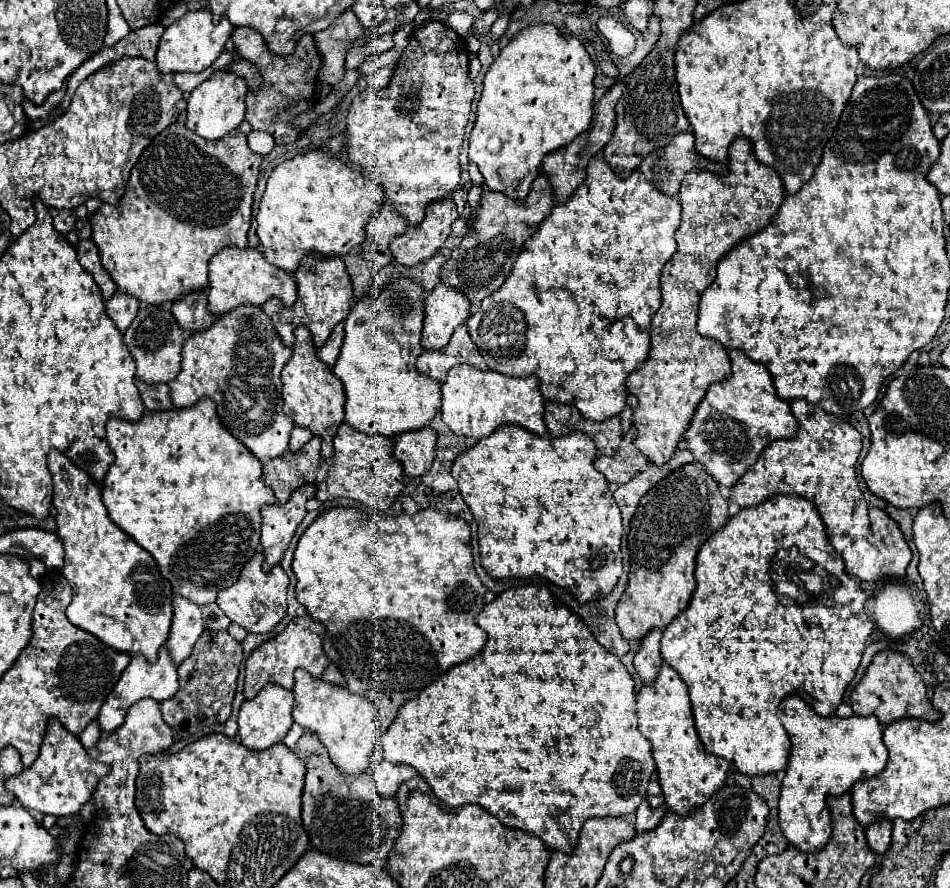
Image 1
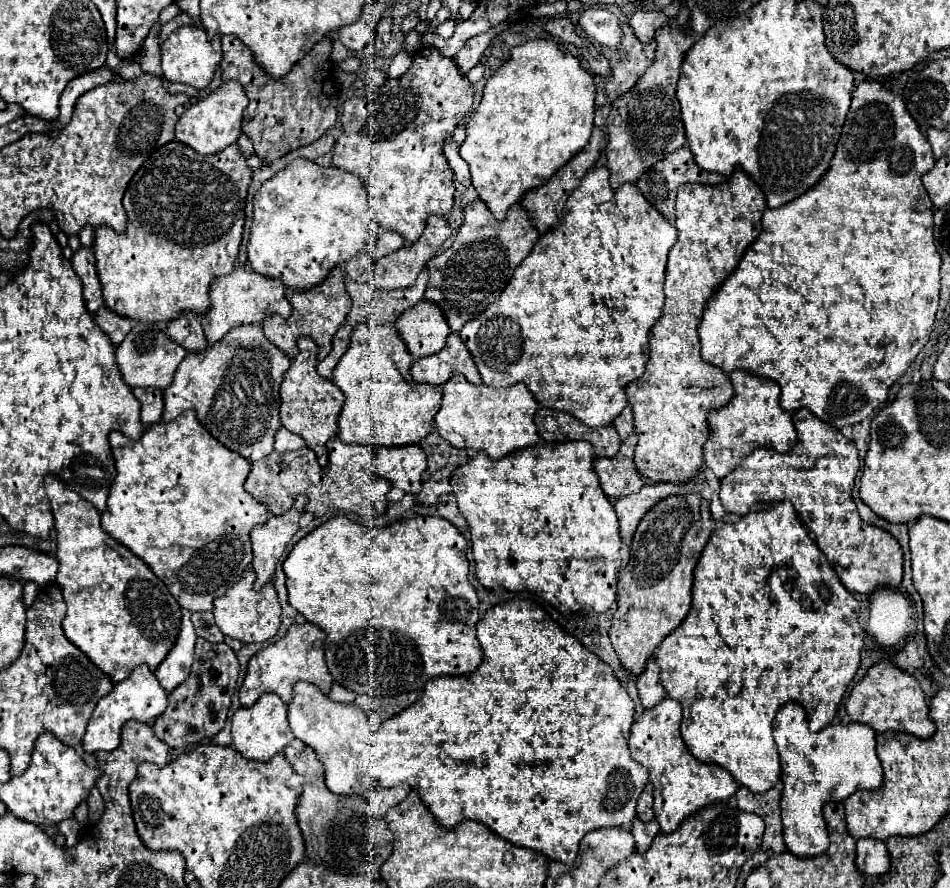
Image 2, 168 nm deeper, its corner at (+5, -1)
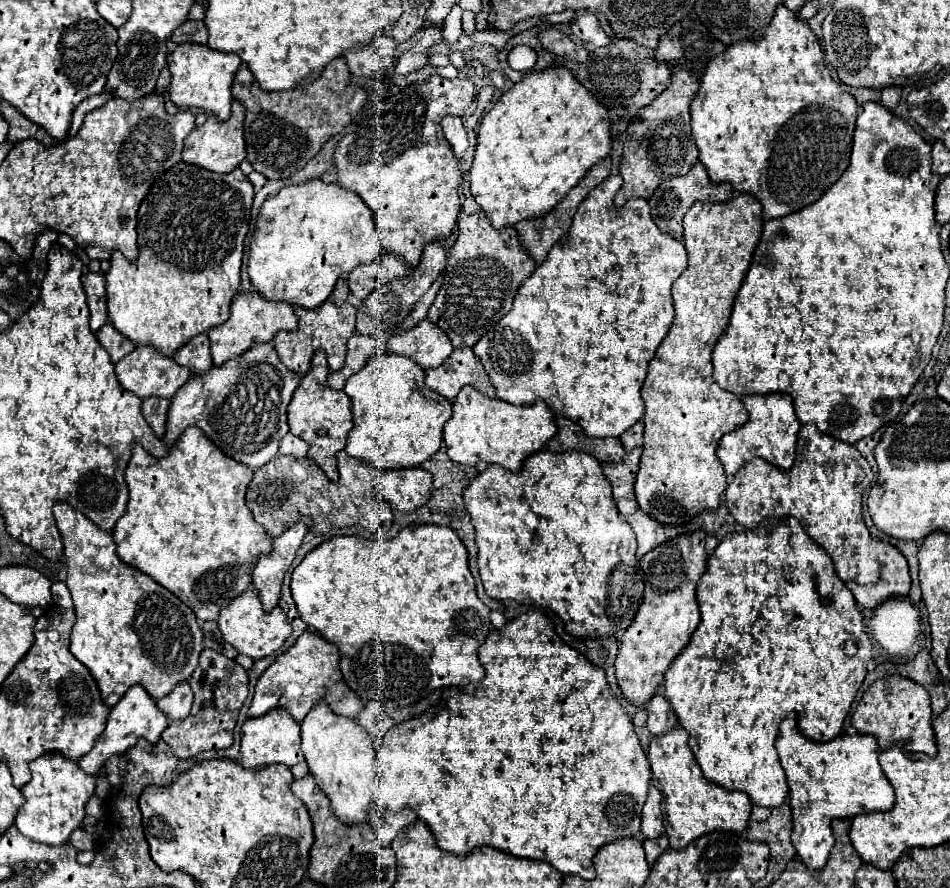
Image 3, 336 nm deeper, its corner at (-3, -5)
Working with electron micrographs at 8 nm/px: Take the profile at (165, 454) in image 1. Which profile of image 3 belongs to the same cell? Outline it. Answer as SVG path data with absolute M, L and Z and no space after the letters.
M196 426L184 430L164 458L152 458L140 444L134 444L132 458L126 466L130 500L124 516L114 528L120 560L152 576L158 584L176 594L194 610L198 620L216 620L220 610L252 584L258 556L272 550L272 538L264 526L258 526L246 506L246 486L250 484L252 474L254 472L248 470L248 466L228 458L216 448Z

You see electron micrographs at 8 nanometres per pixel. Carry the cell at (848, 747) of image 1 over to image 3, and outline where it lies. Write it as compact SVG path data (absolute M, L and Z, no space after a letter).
M790 714L780 724L776 740L778 756L790 786L792 808L792 844L800 860L818 870L826 864L832 850L832 818L852 818L870 810L890 810L894 804L894 790L882 766L878 764L876 738L870 734L836 736L830 742L814 742L798 728L798 716Z

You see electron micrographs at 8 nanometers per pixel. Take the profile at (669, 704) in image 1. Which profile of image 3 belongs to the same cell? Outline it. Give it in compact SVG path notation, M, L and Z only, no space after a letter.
M674 726L668 734L652 738L648 746L648 762L652 766L652 784L664 798L664 830L670 840L670 848L682 850L692 840L714 830L742 832L748 824L752 802L748 794L740 790L724 790L714 782L708 782L688 748L688 732Z

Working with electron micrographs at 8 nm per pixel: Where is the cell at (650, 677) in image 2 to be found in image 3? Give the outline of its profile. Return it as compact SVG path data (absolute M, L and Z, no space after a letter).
M658 692L654 694L652 702L646 704L648 710L648 730L652 736L666 734L670 728L676 726L676 714L672 714L672 706L668 706L668 700Z

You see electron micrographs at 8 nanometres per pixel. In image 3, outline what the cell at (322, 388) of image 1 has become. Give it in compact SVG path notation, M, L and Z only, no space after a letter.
M318 350L312 358L310 370L302 376L300 386L294 390L292 402L288 406L288 426L294 436L310 442L308 458L312 458L332 482L338 482L336 452L340 452L346 444L346 436L352 428L352 410L350 410L350 398L344 392L332 390L328 386L326 382L328 372L330 370L326 364L326 354L324 350Z

